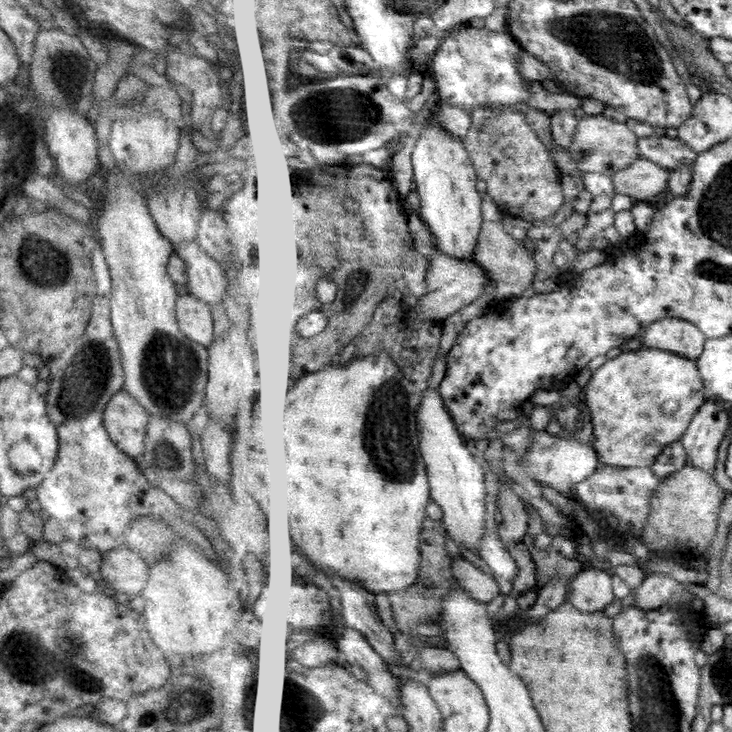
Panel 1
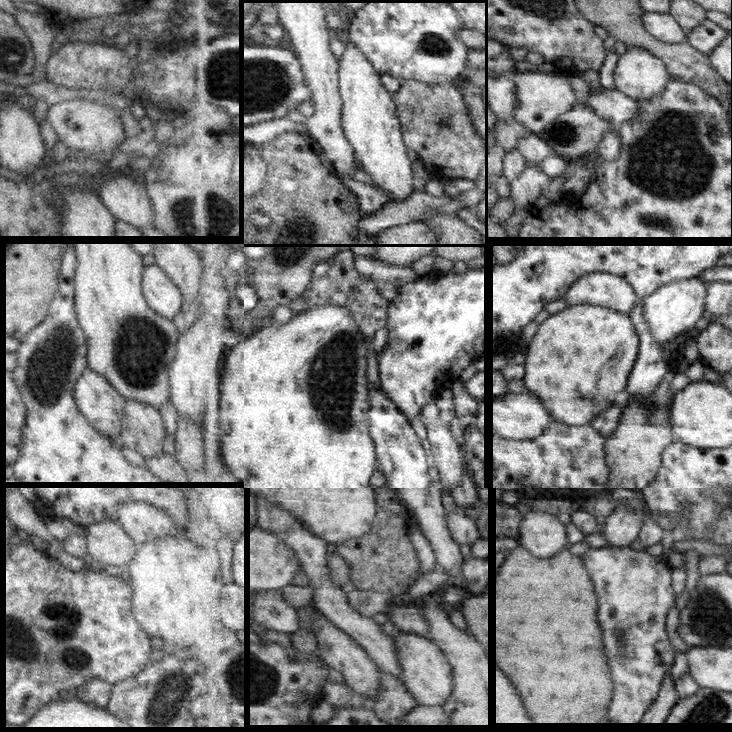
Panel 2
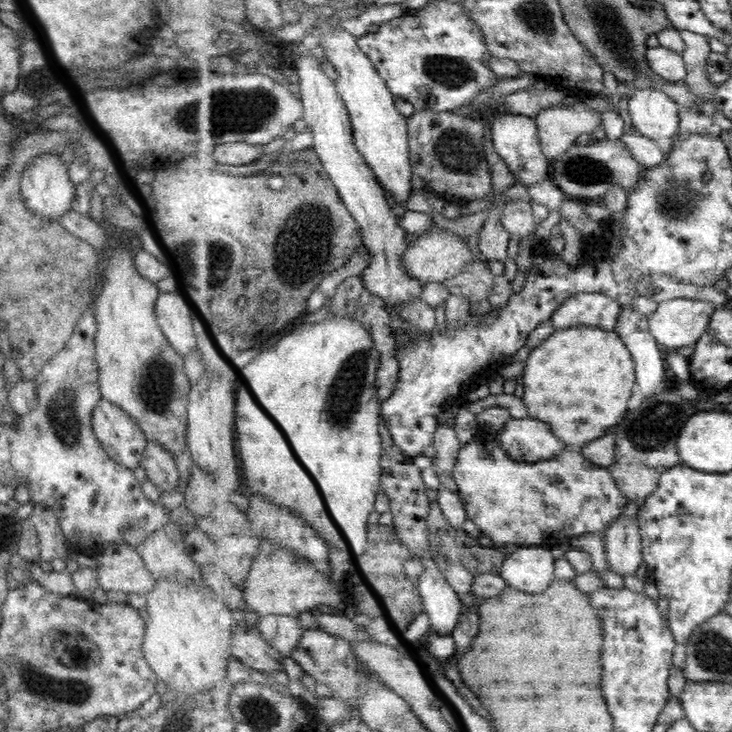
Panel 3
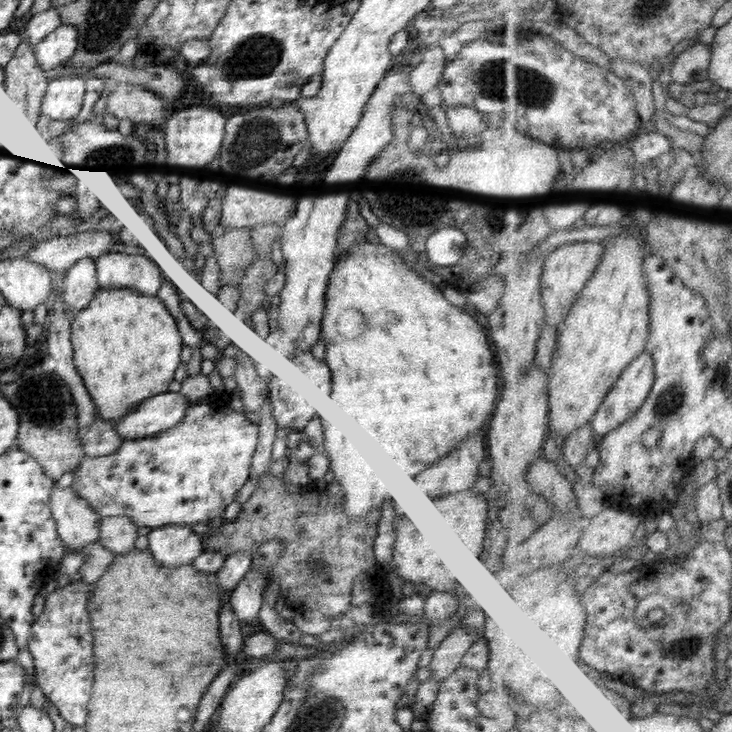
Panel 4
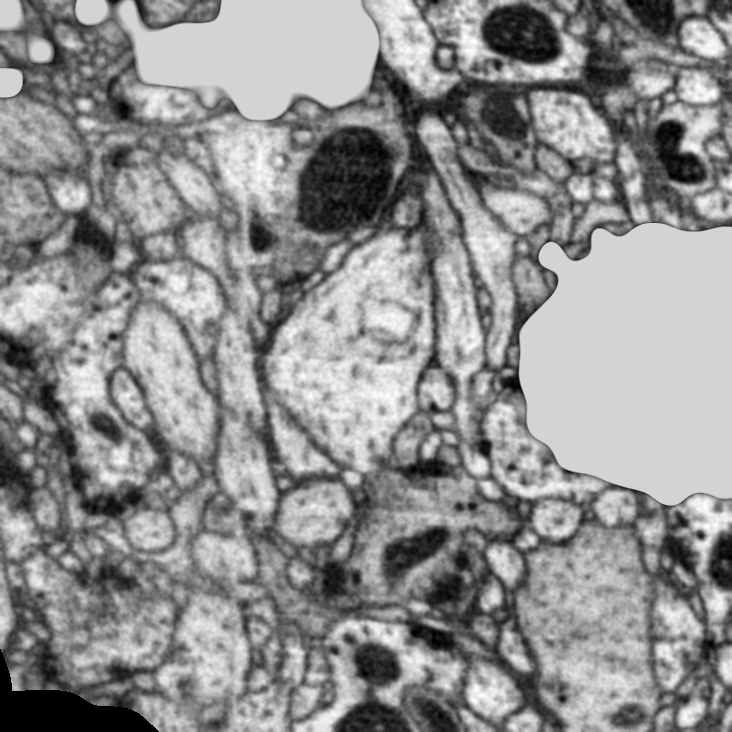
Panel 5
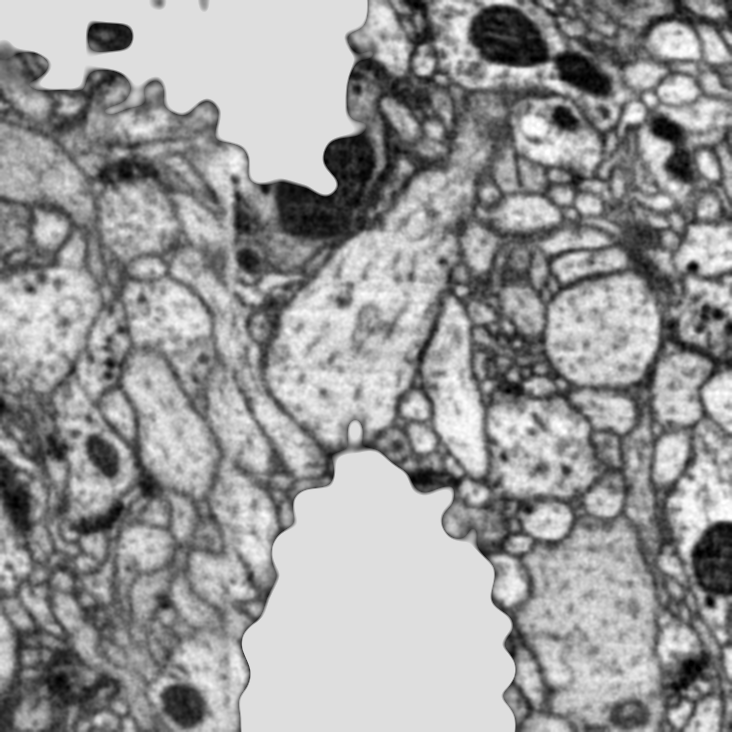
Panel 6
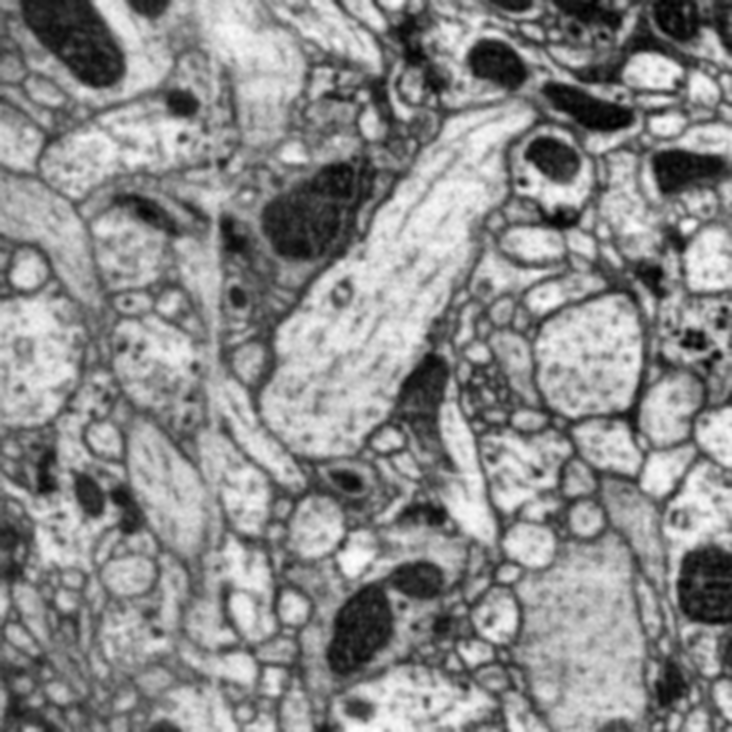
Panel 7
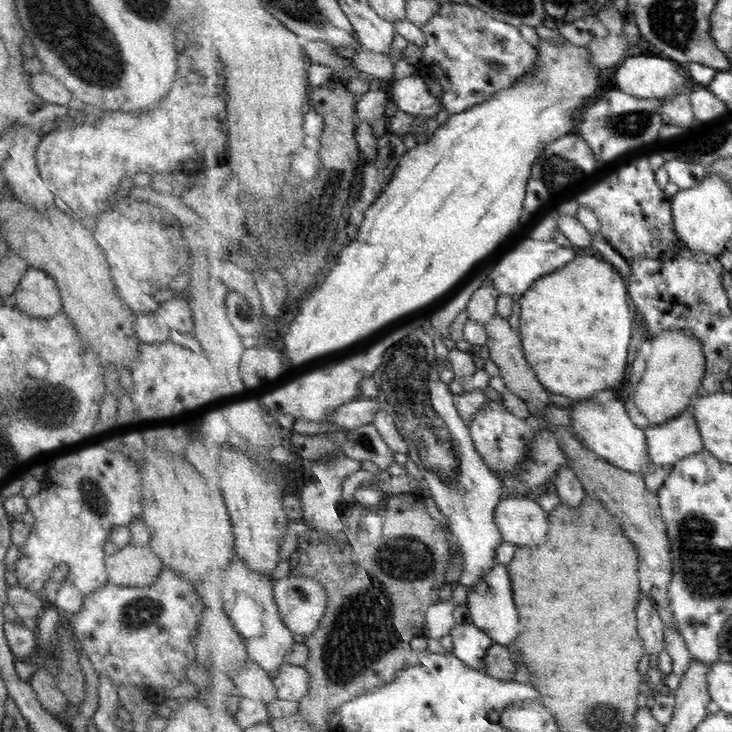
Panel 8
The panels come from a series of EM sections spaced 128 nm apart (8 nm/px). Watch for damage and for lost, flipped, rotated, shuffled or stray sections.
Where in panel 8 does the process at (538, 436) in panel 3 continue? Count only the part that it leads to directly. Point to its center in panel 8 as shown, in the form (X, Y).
(608, 429)

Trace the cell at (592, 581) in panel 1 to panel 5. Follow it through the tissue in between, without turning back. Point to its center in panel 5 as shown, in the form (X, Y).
(557, 521)

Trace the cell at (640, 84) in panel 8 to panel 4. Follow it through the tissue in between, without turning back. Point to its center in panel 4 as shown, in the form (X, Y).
(53, 51)

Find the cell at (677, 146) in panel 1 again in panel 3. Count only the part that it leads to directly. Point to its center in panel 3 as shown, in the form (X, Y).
(646, 151)

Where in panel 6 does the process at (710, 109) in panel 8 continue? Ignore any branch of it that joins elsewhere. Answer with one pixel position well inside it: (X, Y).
(718, 53)

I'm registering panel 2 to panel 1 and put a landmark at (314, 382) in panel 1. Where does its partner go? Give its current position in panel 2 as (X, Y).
(249, 356)

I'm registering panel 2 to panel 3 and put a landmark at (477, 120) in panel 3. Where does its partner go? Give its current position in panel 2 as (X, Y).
(469, 94)

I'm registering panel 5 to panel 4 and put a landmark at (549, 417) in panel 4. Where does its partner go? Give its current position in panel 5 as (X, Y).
(206, 420)

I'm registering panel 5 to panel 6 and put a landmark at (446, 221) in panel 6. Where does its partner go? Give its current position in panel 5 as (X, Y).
(464, 213)

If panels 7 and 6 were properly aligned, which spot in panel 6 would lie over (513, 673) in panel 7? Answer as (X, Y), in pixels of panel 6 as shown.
(529, 642)

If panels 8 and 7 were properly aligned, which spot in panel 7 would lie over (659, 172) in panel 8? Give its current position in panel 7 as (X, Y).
(677, 201)

